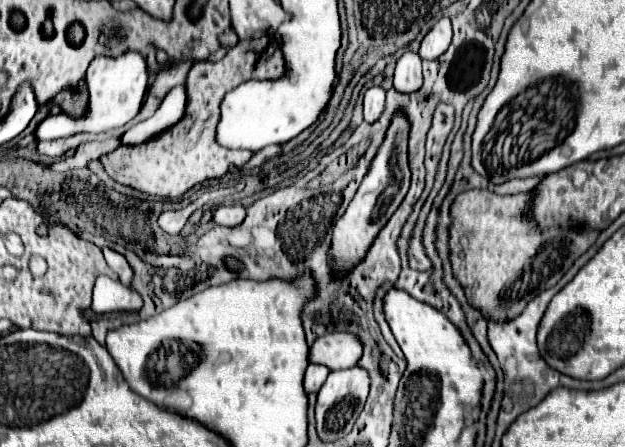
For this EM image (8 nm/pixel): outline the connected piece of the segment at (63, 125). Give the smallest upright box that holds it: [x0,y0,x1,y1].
[37,52,147,140]

